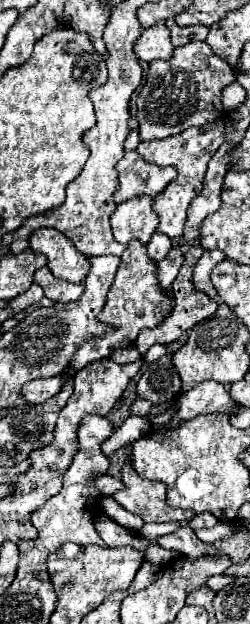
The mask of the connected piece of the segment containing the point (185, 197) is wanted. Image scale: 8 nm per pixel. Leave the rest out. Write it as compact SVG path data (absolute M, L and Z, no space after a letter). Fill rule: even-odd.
M222 119L208 123L208 125L202 125L202 127L186 129L182 133L170 135L166 139L140 141L136 151L144 157L144 161L148 161L148 163L172 163L178 169L178 177L172 183L168 183L162 193L158 193L154 197L152 209L160 217L160 225L156 229L158 233L168 235L170 239L176 239L176 237L182 235L182 229L184 229L184 223L186 223L186 209L188 209L190 201L194 199L194 195L200 193L204 173L206 173L206 165L222 143L224 143L224 121Z

